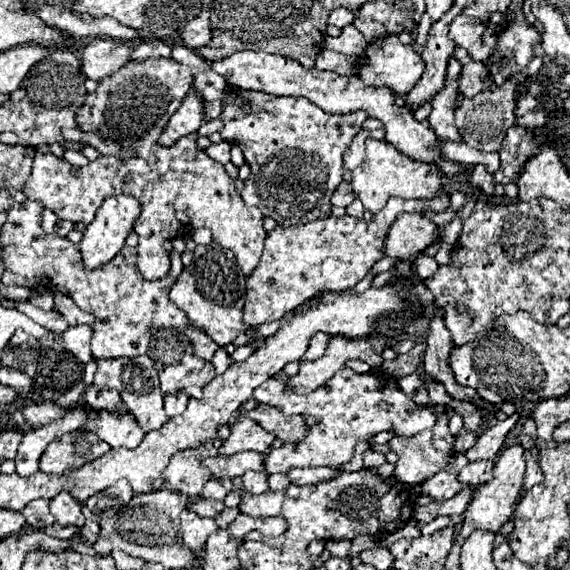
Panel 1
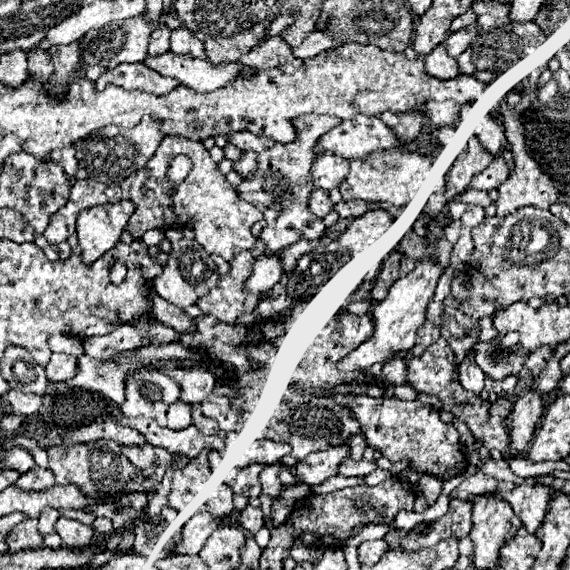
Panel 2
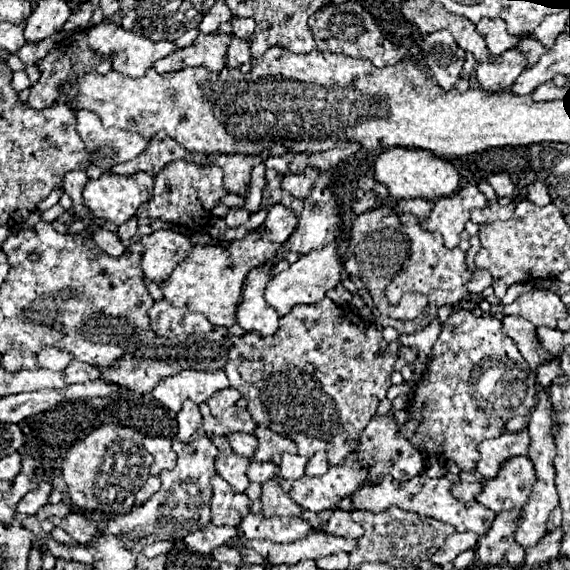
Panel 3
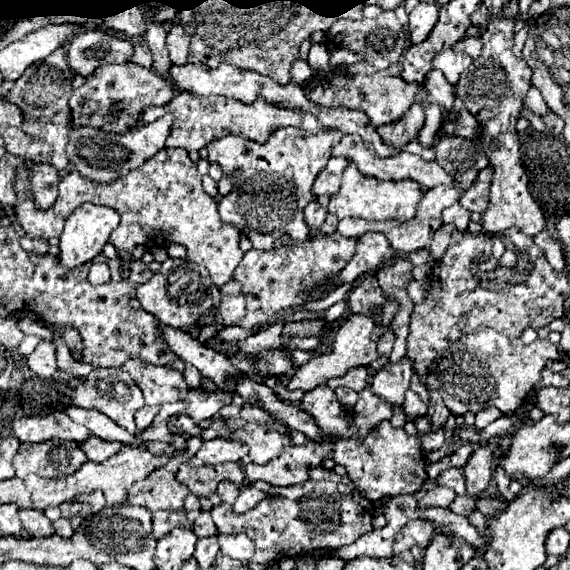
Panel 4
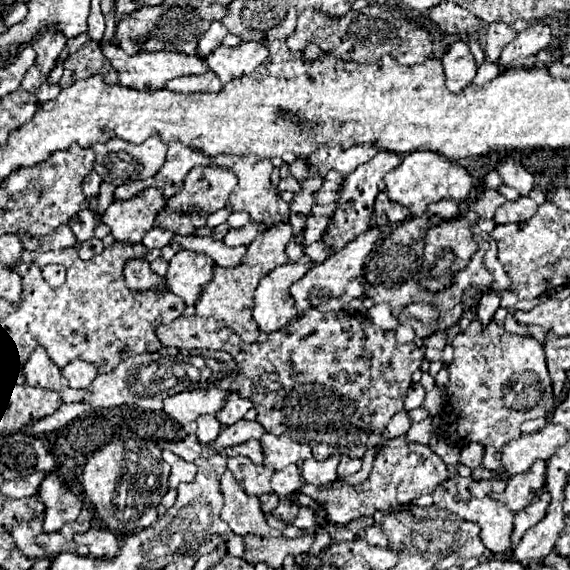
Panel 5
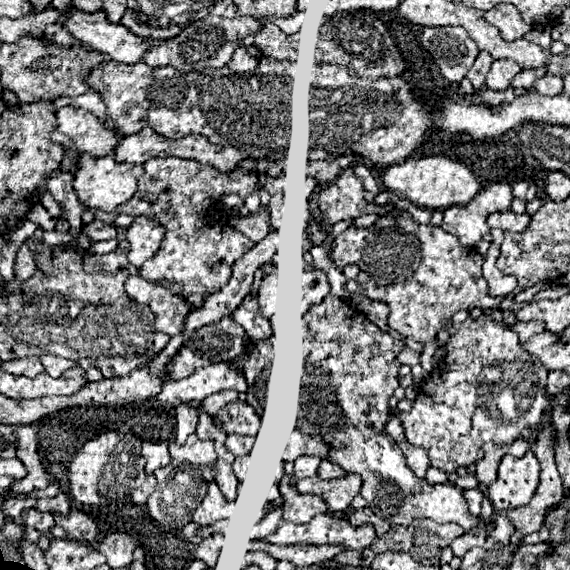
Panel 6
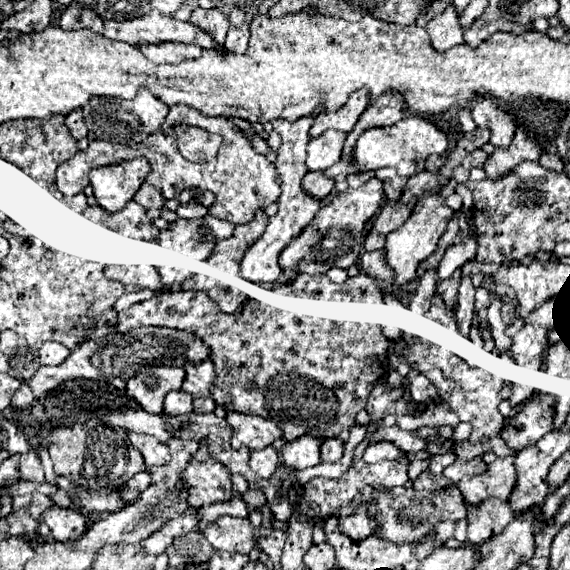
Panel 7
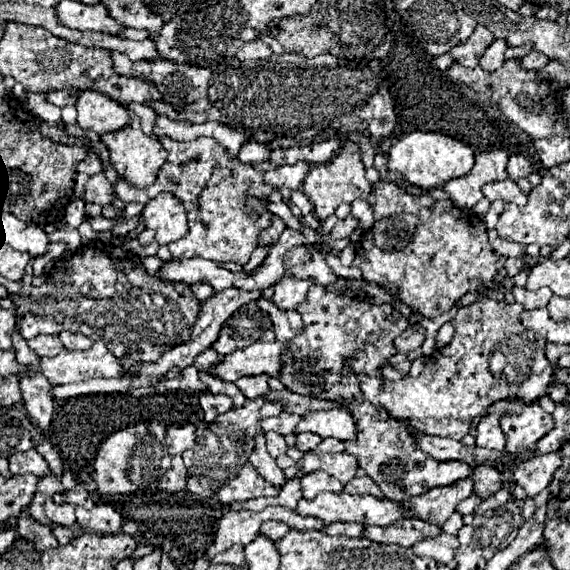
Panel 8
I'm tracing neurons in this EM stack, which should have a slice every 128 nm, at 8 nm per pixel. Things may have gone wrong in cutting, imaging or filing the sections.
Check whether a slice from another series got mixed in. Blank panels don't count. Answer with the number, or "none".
none

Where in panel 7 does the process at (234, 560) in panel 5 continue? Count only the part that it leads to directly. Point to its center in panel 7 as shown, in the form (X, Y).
(192, 549)

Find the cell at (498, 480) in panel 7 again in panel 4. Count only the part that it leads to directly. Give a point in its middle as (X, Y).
(447, 556)

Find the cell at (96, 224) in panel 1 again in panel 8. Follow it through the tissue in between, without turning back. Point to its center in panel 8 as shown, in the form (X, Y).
(137, 158)

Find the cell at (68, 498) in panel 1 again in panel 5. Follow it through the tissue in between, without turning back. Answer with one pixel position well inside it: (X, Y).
(101, 543)

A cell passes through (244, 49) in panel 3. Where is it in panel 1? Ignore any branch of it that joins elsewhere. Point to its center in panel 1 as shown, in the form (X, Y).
(196, 34)

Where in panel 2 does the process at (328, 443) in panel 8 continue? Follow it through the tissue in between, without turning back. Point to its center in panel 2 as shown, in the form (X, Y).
(348, 469)

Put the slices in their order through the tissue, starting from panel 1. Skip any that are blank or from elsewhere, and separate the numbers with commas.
1, 4, 2, 7, 5, 3, 6, 8

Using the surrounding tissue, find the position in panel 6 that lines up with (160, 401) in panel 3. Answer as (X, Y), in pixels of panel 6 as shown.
(158, 403)

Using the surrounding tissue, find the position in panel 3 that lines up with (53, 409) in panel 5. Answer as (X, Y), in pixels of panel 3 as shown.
(32, 394)

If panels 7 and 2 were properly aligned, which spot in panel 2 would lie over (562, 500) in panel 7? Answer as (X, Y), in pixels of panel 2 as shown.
(566, 520)

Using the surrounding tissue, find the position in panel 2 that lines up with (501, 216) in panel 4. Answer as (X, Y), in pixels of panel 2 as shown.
(524, 195)

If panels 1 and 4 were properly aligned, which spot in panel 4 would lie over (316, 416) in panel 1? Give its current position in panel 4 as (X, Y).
(285, 431)

